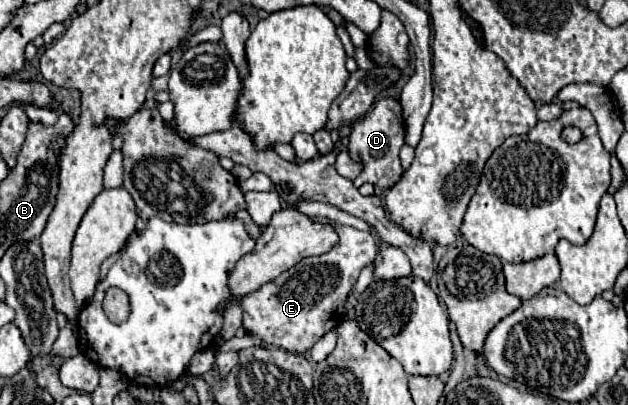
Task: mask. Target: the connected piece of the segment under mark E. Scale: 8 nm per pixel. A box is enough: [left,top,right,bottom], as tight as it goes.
[241,216,377,354]

